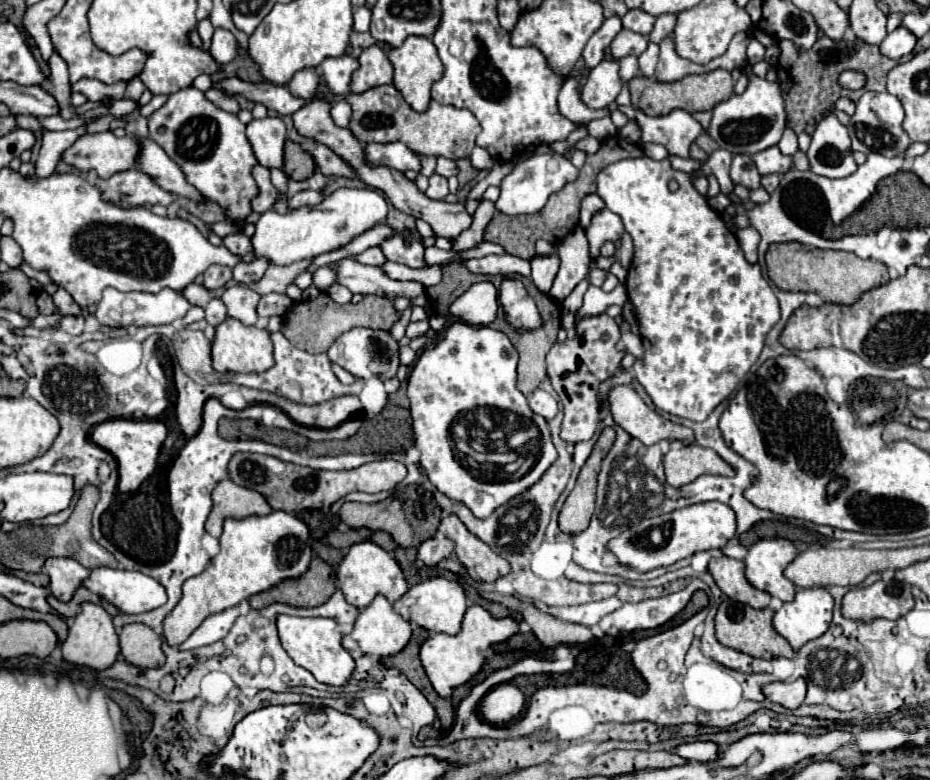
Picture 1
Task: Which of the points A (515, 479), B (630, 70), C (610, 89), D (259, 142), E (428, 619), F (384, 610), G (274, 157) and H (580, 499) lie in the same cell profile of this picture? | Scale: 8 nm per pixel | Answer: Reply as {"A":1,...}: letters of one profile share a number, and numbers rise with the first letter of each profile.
{"A":1,"B":2,"C":3,"D":4,"E":5,"F":6,"G":4,"H":7}

